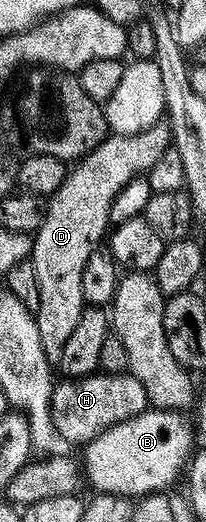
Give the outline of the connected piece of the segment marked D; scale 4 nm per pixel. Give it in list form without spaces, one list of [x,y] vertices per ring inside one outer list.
[[[160,121],[154,123],[148,131],[133,133],[132,135],[116,135],[114,133],[103,139],[93,149],[78,156],[68,166],[65,181],[53,189],[43,200],[43,213],[41,221],[37,221],[37,229],[29,236],[29,258],[33,265],[33,273],[37,273],[39,286],[39,305],[37,318],[39,320],[39,336],[44,352],[57,353],[81,305],[85,301],[81,293],[81,261],[85,258],[85,251],[93,245],[93,241],[104,234],[103,226],[108,226],[111,206],[123,189],[135,179],[146,176],[149,169],[165,153],[165,149],[173,146],[170,122]]]

